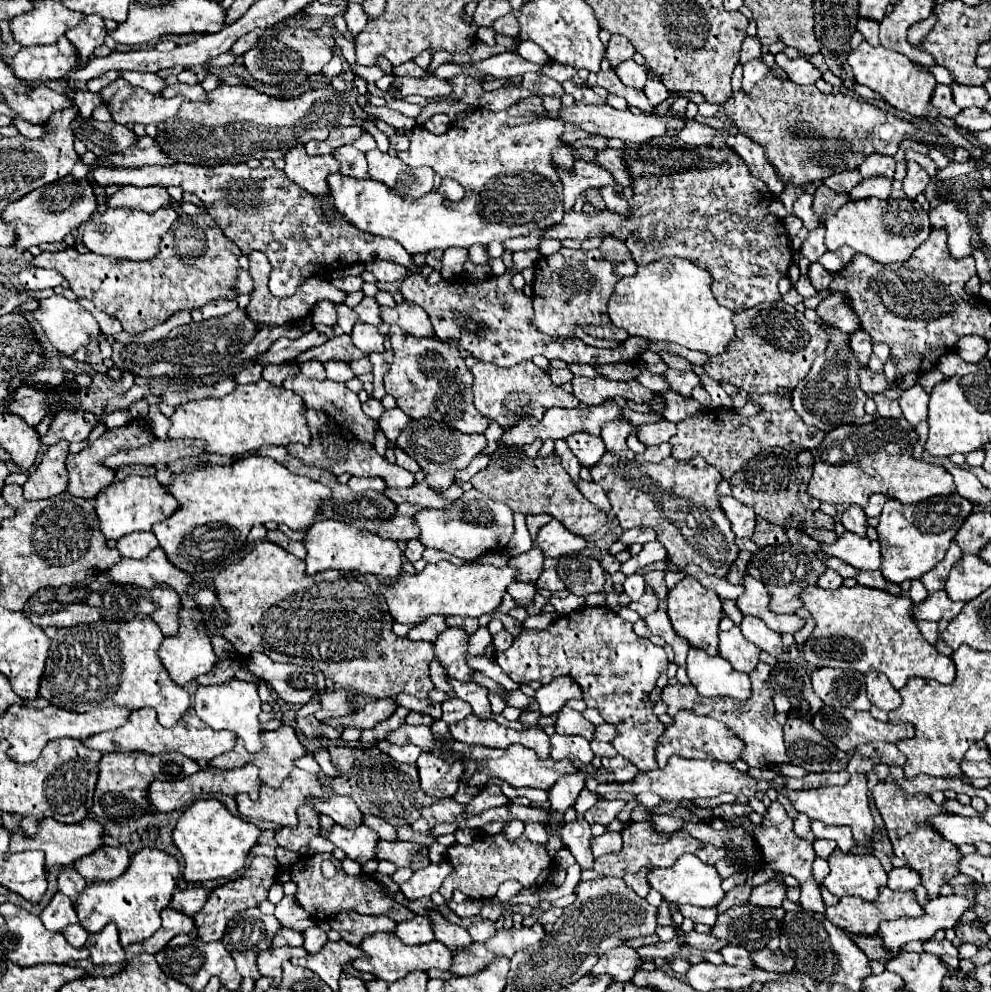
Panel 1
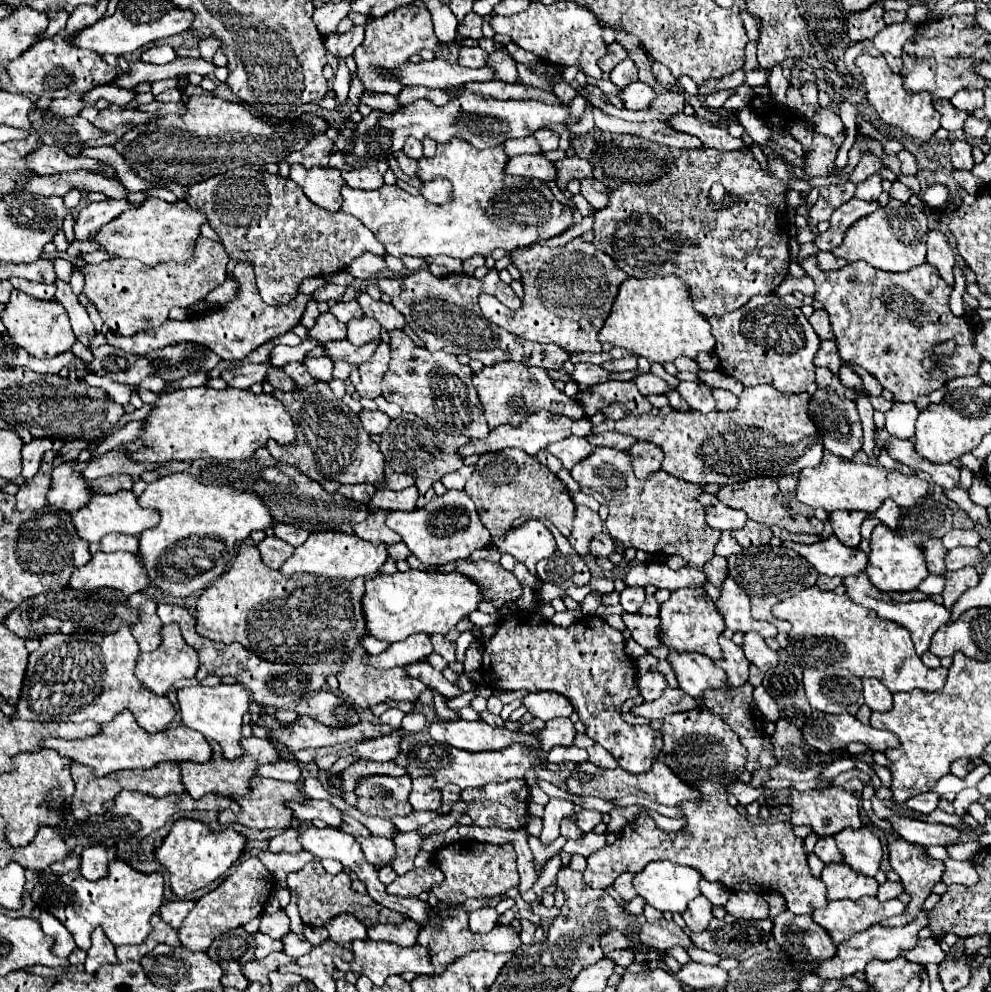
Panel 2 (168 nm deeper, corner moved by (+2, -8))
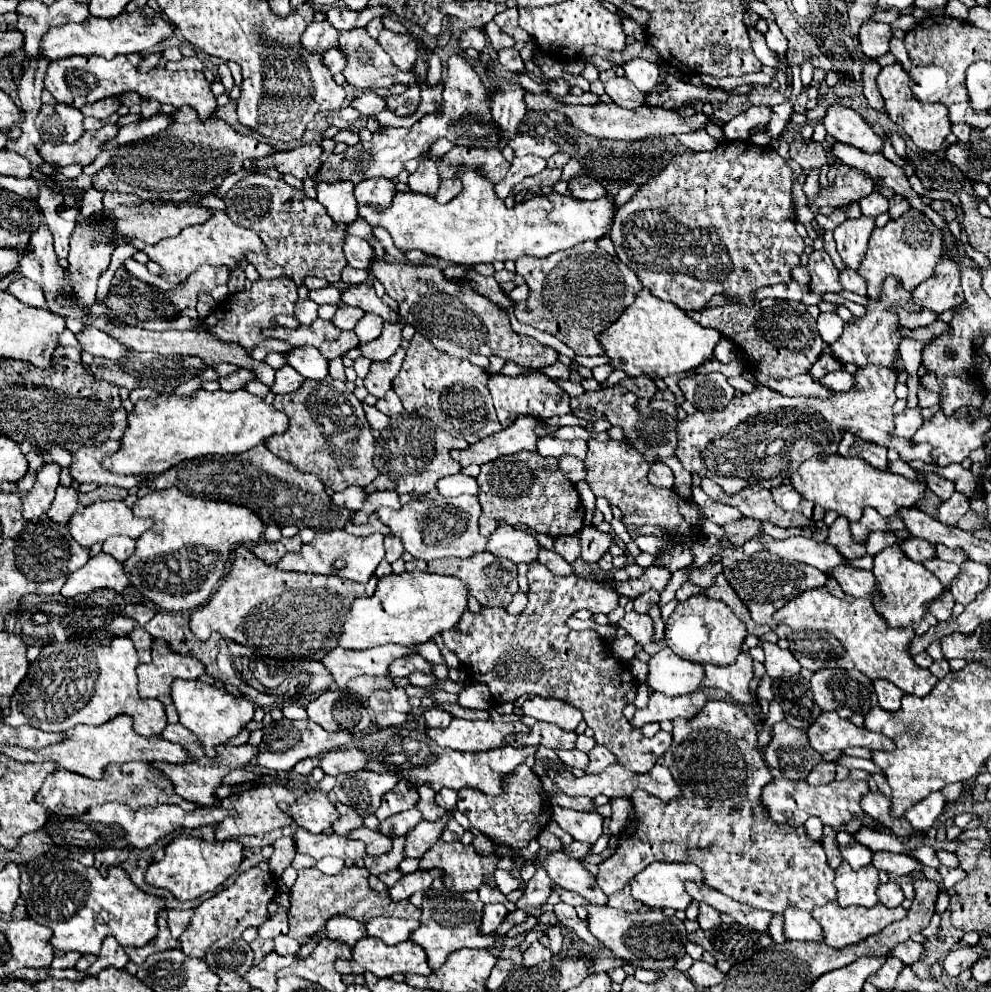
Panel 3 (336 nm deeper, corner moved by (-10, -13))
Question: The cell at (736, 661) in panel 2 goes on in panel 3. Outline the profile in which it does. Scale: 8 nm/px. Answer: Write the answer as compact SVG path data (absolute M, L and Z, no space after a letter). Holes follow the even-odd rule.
M742 651L736 663L720 667L720 665L704 665L706 679L702 679L702 687L714 687L726 691L734 701L748 703L753 706L756 715L764 721L767 718L770 703L750 693L748 683L752 679L752 657Z

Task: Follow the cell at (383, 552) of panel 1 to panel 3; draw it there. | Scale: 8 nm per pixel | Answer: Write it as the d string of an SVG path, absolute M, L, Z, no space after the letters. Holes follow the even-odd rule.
M326 531L318 533L310 543L304 543L300 551L286 553L278 565L278 569L284 571L298 571L298 573L316 573L316 575L338 575L346 577L358 583L368 583L368 579L374 575L374 569L384 559L384 535L374 533L368 537L354 537L346 531Z

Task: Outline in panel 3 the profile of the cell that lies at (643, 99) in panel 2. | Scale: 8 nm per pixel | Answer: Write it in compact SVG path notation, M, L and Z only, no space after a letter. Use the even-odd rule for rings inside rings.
M614 77L614 79L606 81L604 91L606 91L606 95L610 95L610 99L616 105L626 107L626 109L634 109L644 103L644 93L640 93L626 77Z

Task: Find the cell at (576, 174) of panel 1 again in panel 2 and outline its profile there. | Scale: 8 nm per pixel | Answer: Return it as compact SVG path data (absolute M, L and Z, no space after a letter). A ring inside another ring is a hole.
M514 156L506 164L508 174L520 174L520 176L530 176L538 178L542 182L556 182L558 168L546 160L544 156Z

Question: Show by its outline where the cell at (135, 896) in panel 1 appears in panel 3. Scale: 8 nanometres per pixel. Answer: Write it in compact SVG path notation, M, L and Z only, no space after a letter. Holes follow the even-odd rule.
M40 855L20 867L20 895L26 903L26 913L36 923L52 929L50 945L62 951L94 953L98 955L104 937L112 935L122 947L144 947L156 933L156 915L164 909L166 901L156 895L140 891L130 877L116 865L110 865L106 875L94 867L52 855Z

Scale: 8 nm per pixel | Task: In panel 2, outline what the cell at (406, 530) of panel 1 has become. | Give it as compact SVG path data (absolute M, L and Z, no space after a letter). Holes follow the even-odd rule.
M378 512L378 514L370 514L364 522L354 526L354 534L358 534L360 538L372 542L372 544L398 544L402 538L398 538L398 534L394 534L388 526L386 526L386 514Z

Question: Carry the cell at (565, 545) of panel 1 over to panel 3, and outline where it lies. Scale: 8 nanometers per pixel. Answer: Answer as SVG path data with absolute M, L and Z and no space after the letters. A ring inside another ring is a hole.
M512 525L498 527L488 537L488 543L486 543L486 549L492 555L506 557L514 563L534 563L536 555L538 555L538 547L540 545L532 535L520 531Z

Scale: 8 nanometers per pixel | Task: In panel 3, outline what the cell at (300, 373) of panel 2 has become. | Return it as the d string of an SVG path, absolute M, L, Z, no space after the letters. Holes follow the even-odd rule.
M284 365L284 367L276 369L276 379L274 379L274 385L270 387L270 391L276 395L278 393L292 393L302 383L304 383L302 375L298 375L298 371L294 371L290 365Z

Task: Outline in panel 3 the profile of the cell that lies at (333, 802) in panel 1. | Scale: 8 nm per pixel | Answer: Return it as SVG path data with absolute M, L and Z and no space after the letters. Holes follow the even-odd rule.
M316 789L302 793L292 805L286 805L284 811L298 827L304 827L310 833L322 833L338 819L338 811L328 801L326 793Z

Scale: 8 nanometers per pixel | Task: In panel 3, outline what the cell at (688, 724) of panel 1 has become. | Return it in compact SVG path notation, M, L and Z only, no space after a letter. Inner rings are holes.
M710 701L694 719L676 719L672 745L658 763L672 771L682 795L666 803L646 791L634 791L630 797L634 805L634 819L618 837L618 849L614 855L598 865L596 881L606 895L620 891L638 871L646 869L654 861L680 861L696 863L704 873L706 885L732 899L772 913L782 913L786 905L812 911L814 907L836 901L834 869L828 865L822 845L810 839L804 833L804 827L770 823L770 815L766 815L766 807L760 803L760 791L772 779L772 773L758 751L756 725L746 711L726 701Z

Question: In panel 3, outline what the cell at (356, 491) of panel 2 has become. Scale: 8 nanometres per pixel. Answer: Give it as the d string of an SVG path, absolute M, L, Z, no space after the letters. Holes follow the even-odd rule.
M348 487L348 489L332 495L334 505L344 507L344 509L348 509L348 511L360 509L360 507L364 505L364 499L366 499L366 493L362 491L362 487Z

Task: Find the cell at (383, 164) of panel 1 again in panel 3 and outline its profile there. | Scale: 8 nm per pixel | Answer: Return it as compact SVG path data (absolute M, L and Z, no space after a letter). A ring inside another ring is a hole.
M374 177L374 179L366 179L366 181L358 183L354 193L356 193L356 201L360 205L370 205L380 211L390 207L390 203L396 195L394 183L390 179L382 179L382 177Z

